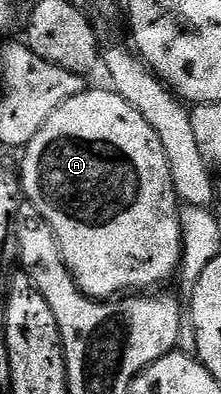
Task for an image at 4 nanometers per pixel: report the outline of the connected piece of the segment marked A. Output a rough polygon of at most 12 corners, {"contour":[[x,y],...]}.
{"contour":[[85,88],[23,150],[76,286],[182,265],[182,205],[133,102]]}

